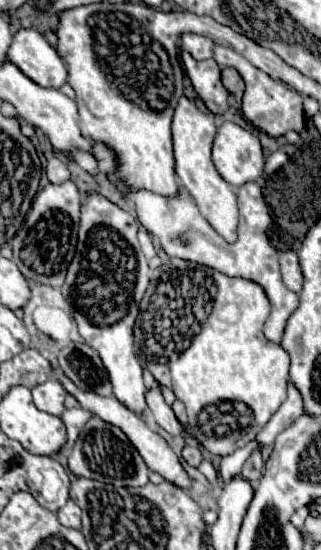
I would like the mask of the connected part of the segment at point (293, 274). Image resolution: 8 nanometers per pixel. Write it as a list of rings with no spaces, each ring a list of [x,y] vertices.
[[[283,251],[281,257],[279,257],[279,263],[281,263],[281,275],[283,275],[283,283],[299,293],[301,291],[301,285],[303,285],[303,275],[301,275],[301,267],[299,267],[299,259],[297,259],[297,253],[295,251]]]

